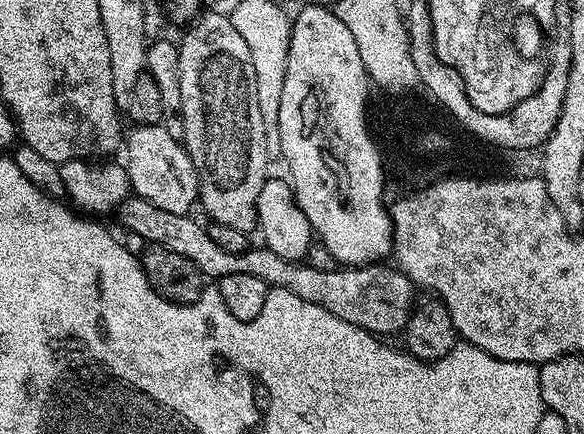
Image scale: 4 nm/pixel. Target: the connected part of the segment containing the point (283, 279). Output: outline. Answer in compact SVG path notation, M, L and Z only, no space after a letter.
M137 197L125 199L116 212L116 218L122 222L121 230L123 232L140 233L147 245L172 249L172 253L180 253L180 257L188 257L188 261L192 261L192 265L196 265L196 269L200 269L203 276L210 278L211 275L211 280L217 281L224 277L232 277L232 273L249 273L252 277L264 281L269 288L288 289L288 293L296 293L296 297L304 297L304 301L312 301L312 305L320 305L324 309L328 309L328 313L336 313L336 317L340 317L340 321L348 321L379 337L390 337L386 335L394 335L397 331L399 334L405 328L407 321L410 320L412 310L410 298L416 294L416 288L409 277L403 271L399 271L397 266L385 267L385 262L379 261L365 267L338 265L332 271L312 269L301 262L279 257L277 253L272 253L272 249L268 249L265 245L251 245L246 251L228 253L228 249L220 249L220 245L216 245L216 241L212 241L212 237L208 237L206 227L203 224L198 224L192 216L193 214L190 213L185 215L168 213L168 209L160 209L160 205L152 205L152 201L144 201Z

